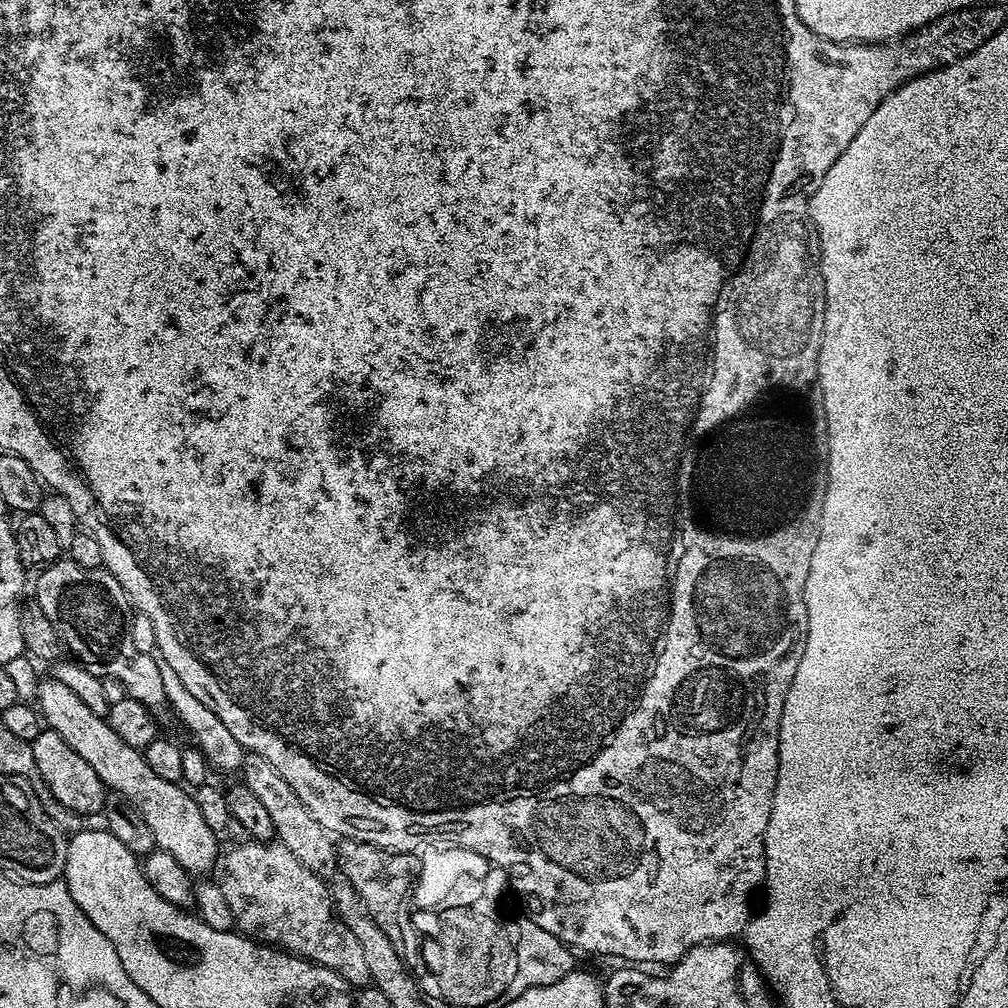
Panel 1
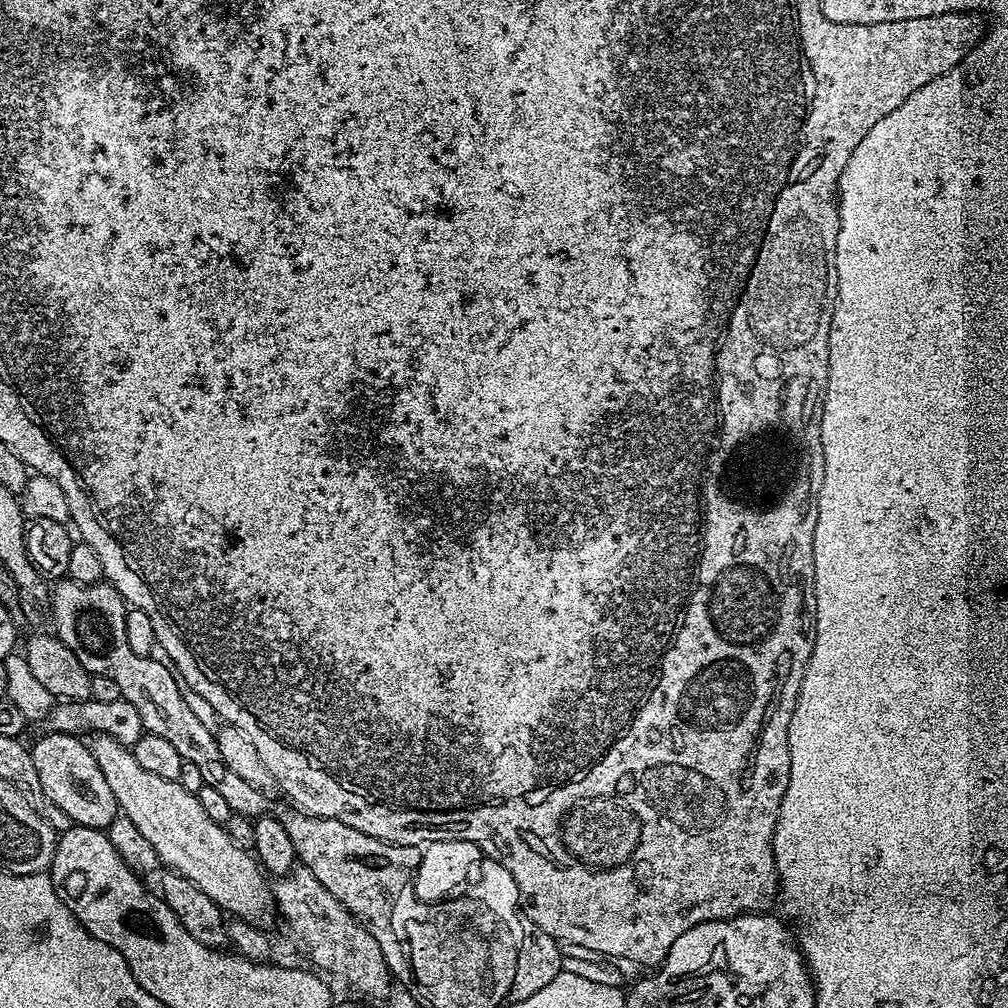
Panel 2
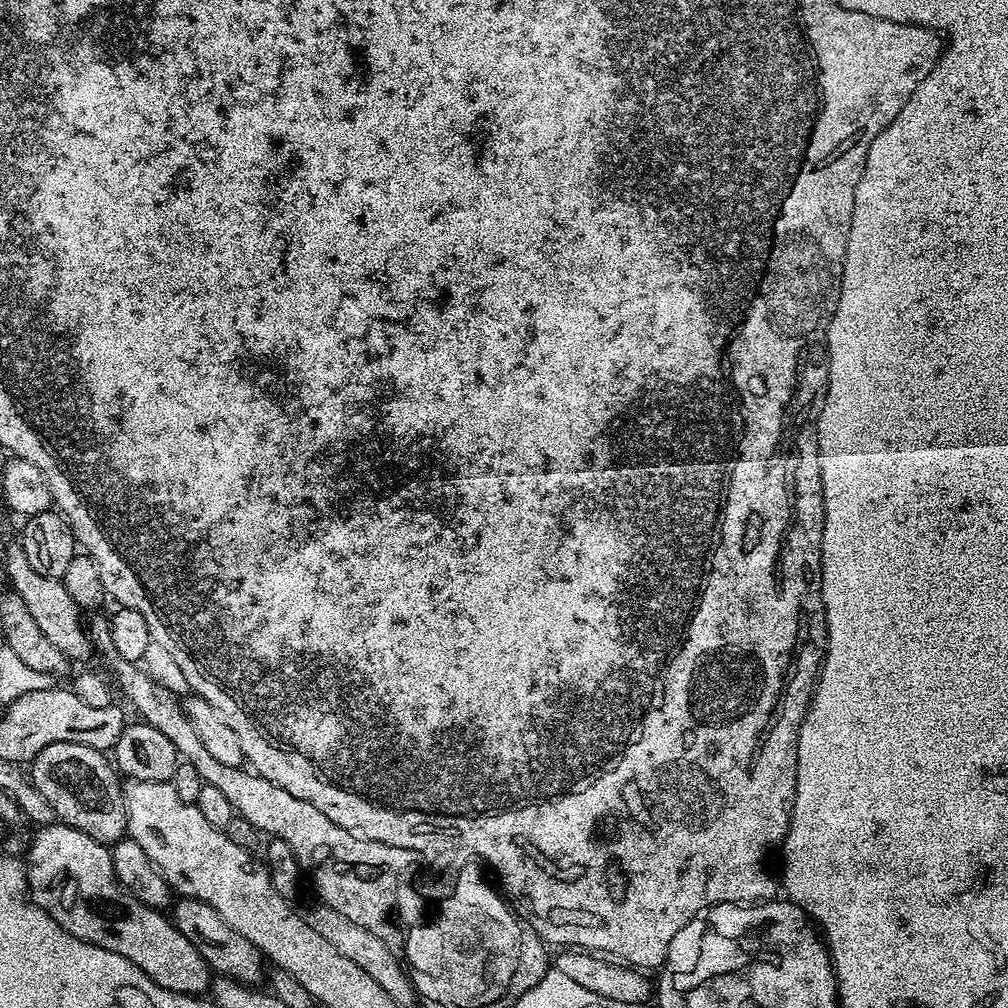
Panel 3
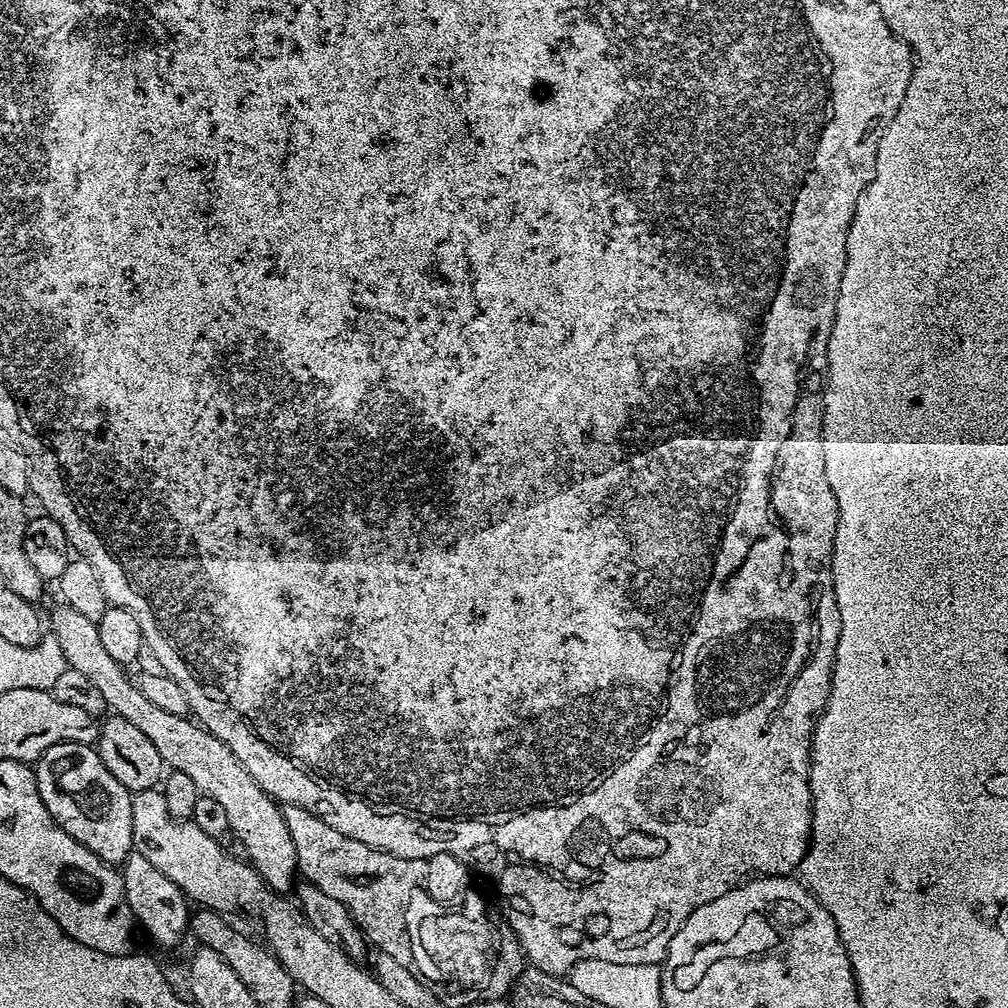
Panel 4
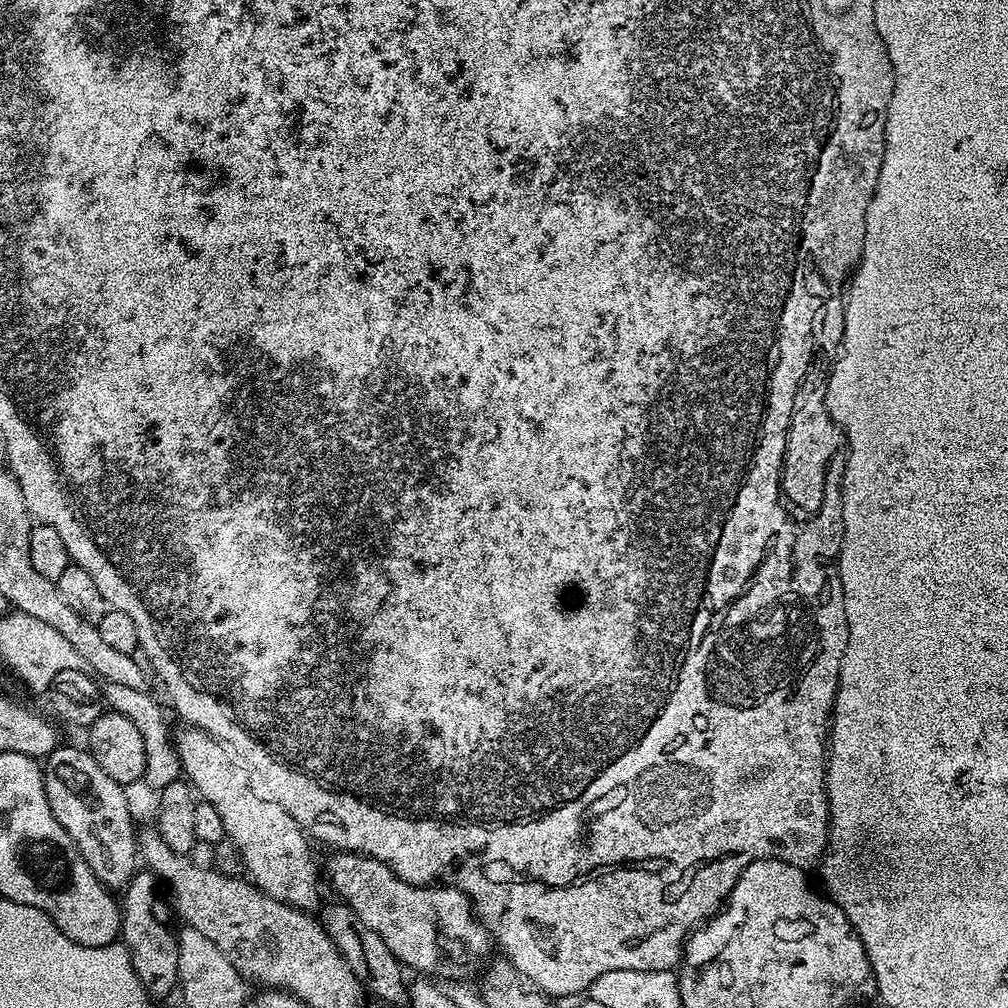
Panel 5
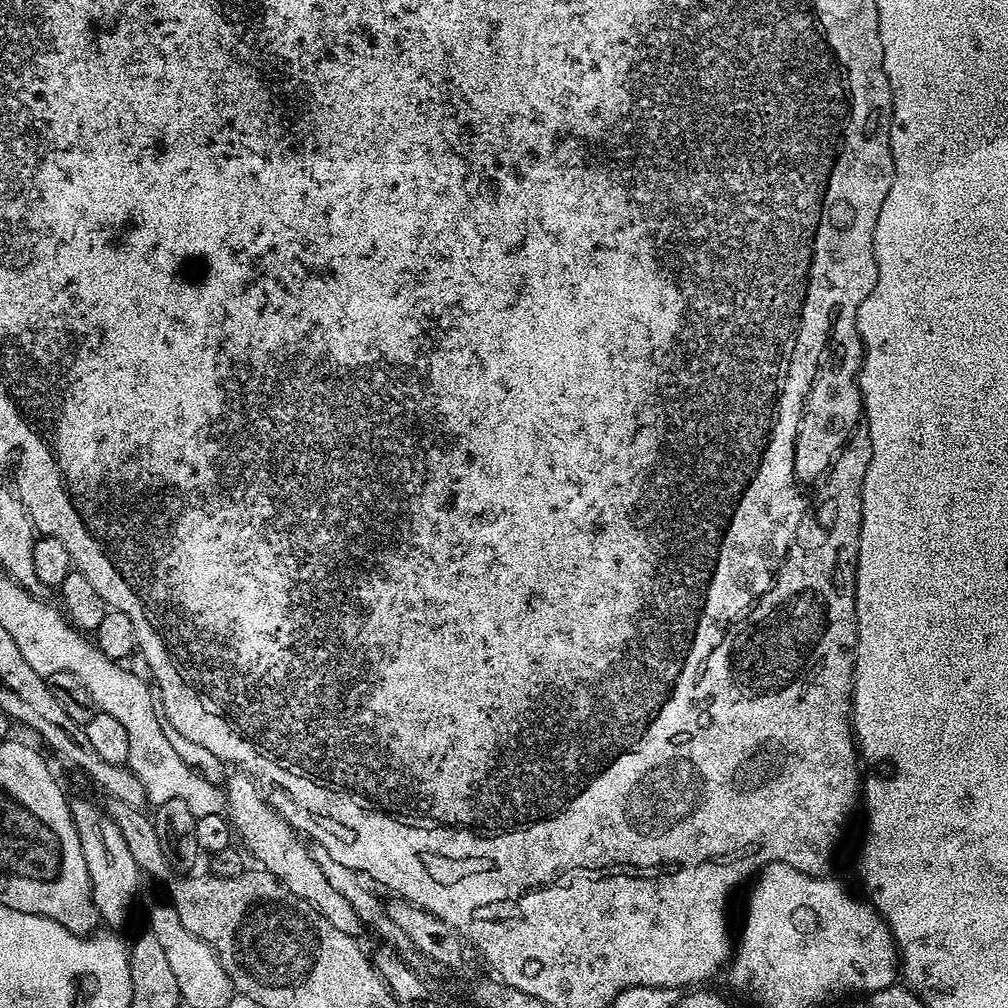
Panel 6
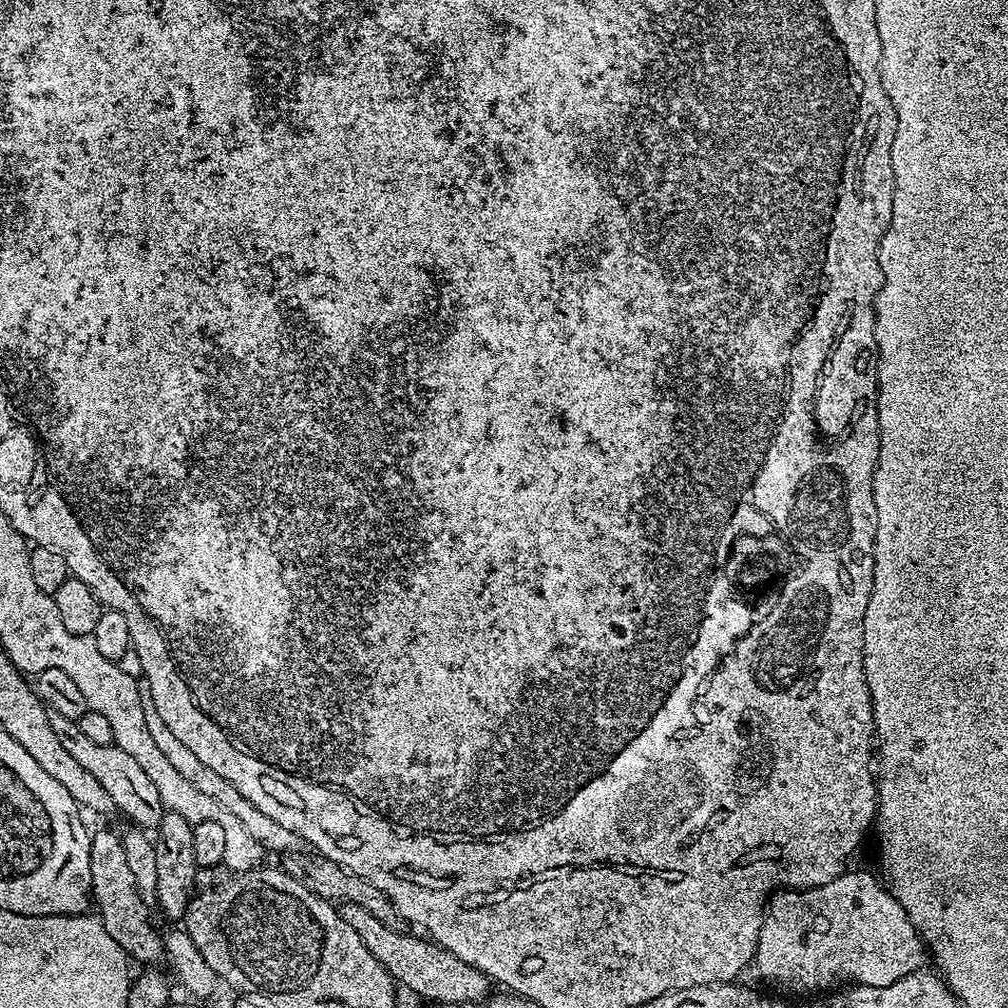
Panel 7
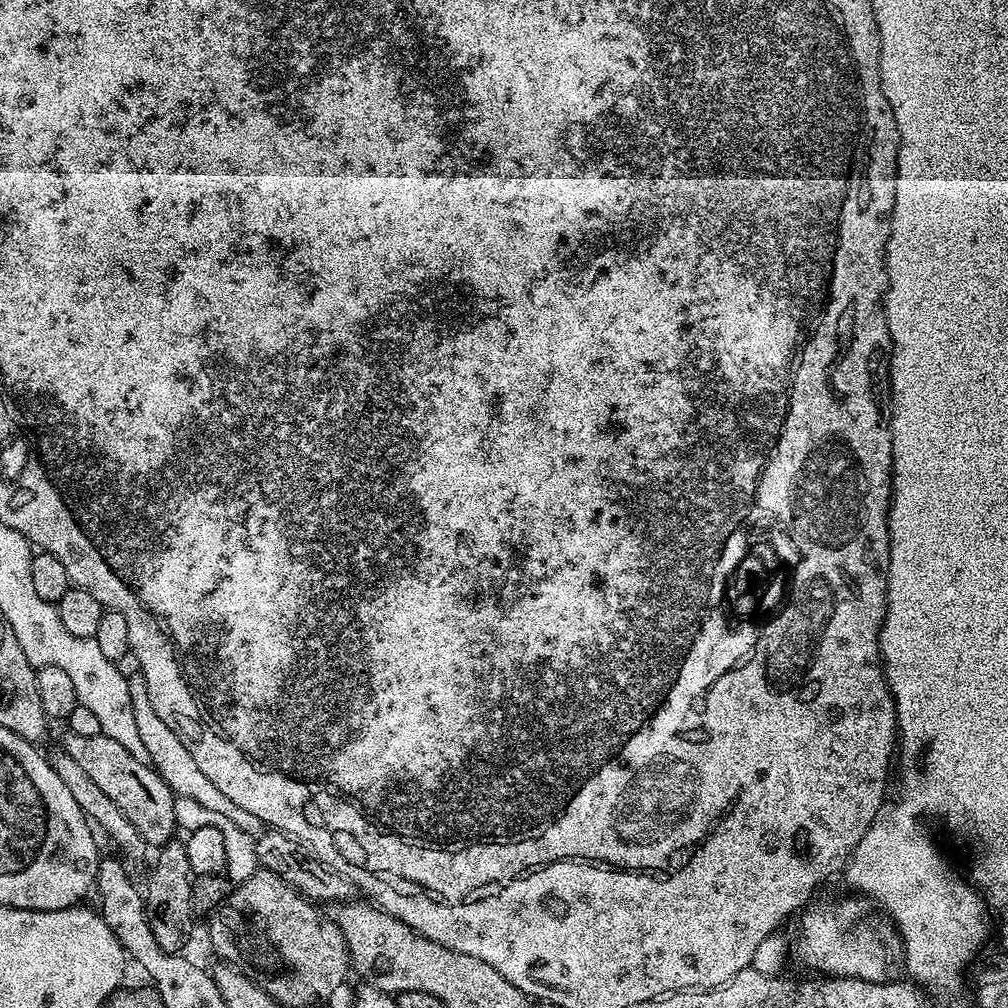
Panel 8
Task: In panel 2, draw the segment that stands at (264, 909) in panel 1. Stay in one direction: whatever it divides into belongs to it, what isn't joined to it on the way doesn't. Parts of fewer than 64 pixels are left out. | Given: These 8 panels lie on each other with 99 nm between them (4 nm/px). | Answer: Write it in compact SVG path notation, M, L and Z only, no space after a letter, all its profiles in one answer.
M297 866L277 880L280 881L273 883L270 888L275 911L292 931L293 938L300 940L301 946L308 951L309 958L317 964L315 967L321 973L333 972L341 976L356 991L353 993L361 997L373 996L380 1002L387 1001L394 986L393 969L382 954L382 946L374 942L374 934L361 926L349 914L346 906L330 894L308 868Z

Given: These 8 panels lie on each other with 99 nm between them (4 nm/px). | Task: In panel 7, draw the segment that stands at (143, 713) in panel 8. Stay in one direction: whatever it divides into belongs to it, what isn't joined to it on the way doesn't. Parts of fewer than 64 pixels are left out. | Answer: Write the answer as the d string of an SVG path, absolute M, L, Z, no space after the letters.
M146 682L140 684L140 697L142 698L142 710L146 714L146 726L150 730L150 735L154 738L154 743L158 745L158 750L162 750L163 756L174 765L174 770L178 770L178 774L182 774L182 778L187 778L197 790L202 790L202 794L214 798L214 802L221 803L226 810L230 811L230 814L240 818L242 826L253 835L256 842L262 844L265 851L280 852L279 854L307 851L308 845L301 836L294 834L293 831L287 830L286 827L267 817L252 802L243 798L242 794L230 785L230 782L226 782L215 770L210 770L210 766L205 766L190 749L182 746L182 742L178 742L178 738L171 732L170 726L166 726L166 722L162 722L162 717L159 716L158 710L154 706L150 686Z

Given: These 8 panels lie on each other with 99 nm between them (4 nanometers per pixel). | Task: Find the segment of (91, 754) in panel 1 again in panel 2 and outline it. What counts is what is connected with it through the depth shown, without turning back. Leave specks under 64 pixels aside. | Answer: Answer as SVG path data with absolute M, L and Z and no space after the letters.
M93 735L90 747L94 754L94 762L98 762L98 770L102 770L102 775L110 785L110 791L114 793L117 809L126 818L130 818L134 826L138 826L138 830L150 841L150 846L154 846L154 854L158 854L165 869L182 874L182 878L190 878L190 882L194 882L194 886L198 886L198 890L202 890L202 894L206 894L206 898L210 898L220 907L220 911L229 917L257 930L268 926L264 924L270 923L272 916L274 920L274 901L264 869L260 867L253 853L238 850L238 846L230 842L223 826L206 815L206 810L202 810L199 795L187 792L179 780L158 778L158 774L150 774L150 770L142 770L142 766L138 766L138 758L134 758L131 747L118 743L114 738Z

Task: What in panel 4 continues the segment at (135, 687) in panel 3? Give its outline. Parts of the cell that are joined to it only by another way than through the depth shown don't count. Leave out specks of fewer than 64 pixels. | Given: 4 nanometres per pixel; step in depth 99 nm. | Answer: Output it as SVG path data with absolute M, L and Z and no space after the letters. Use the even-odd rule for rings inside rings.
M285 805L282 811L291 841L294 842L297 871L301 877L344 906L360 904L360 896L364 896L364 904L368 904L368 888L380 888L380 884L376 884L376 880L380 880L376 872L380 872L380 868L388 872L395 856L339 834L338 830L327 826L316 815L296 805ZM380 860L388 860L388 864L380 864ZM364 868L368 868L368 872L364 872Z

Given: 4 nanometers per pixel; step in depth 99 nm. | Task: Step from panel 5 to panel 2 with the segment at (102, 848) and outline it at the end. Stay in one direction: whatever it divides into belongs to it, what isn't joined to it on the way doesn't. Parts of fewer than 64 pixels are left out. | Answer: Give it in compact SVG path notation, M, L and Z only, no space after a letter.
M50 731L43 735L36 745L31 745L30 751L34 770L38 770L38 782L42 782L44 800L64 811L73 825L107 830L110 822L116 820L118 809L106 777L98 770L98 762L94 762L91 747L79 736Z

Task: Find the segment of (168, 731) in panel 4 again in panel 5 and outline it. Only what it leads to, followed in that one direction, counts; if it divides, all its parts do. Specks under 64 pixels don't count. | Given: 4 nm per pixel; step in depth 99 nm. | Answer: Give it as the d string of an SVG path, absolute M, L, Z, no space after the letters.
M184 726L181 729L181 732L177 736L175 733L174 736L174 747L176 756L180 760L181 773L194 789L196 796L200 800L210 802L210 806L218 810L222 818L224 835L234 842L234 846L238 846L244 859L244 871L250 877L252 884L280 903L311 913L313 911L312 891L316 888L316 864L312 861L311 846L313 845L302 831L298 821L290 818L290 814L286 814L286 810L282 810L282 806L278 806L278 802L274 802L263 791L256 792L257 785L254 783L252 769L233 748L220 740L215 740L213 736L198 728Z

